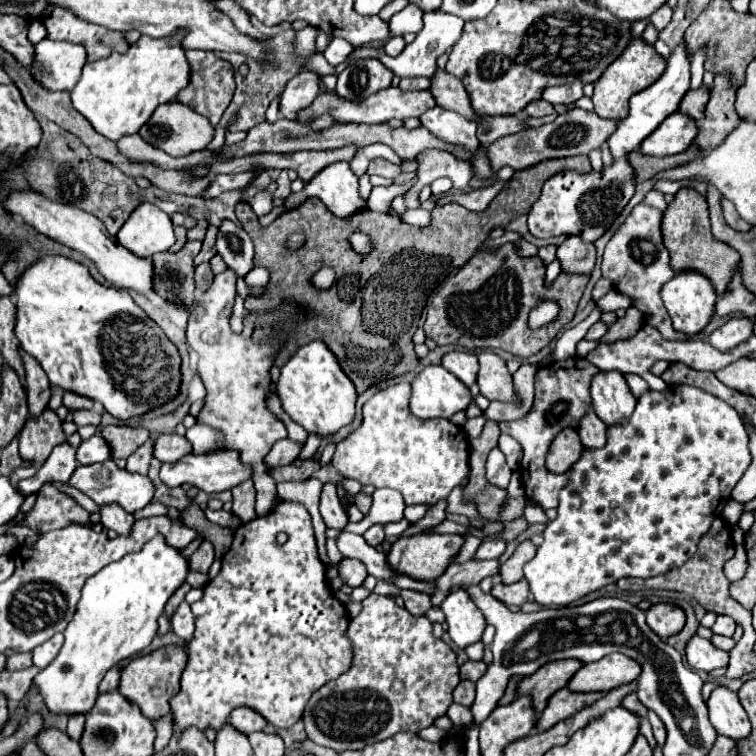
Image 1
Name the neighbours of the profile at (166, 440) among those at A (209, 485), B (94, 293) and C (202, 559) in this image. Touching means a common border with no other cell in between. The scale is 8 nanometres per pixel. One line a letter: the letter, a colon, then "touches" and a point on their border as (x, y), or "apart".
A: touches (171, 462)
B: apart
C: apart

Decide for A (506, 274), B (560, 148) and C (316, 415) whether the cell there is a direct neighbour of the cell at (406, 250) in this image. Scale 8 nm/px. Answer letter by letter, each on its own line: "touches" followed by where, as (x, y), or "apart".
A: touches (449, 276)
B: touches (550, 159)
C: touches (335, 357)

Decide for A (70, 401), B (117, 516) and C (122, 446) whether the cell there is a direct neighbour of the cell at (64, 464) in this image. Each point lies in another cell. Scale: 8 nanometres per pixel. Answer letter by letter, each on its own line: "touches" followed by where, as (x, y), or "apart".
A: apart
B: apart
C: apart

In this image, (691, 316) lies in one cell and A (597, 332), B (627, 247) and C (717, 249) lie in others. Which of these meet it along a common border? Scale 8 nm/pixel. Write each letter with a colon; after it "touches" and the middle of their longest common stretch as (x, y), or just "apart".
A: apart
B: touches (669, 314)
C: touches (703, 275)

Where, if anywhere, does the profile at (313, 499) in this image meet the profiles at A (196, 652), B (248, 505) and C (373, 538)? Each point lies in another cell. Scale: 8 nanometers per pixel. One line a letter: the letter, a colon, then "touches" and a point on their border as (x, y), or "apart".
A: touches (312, 527)
B: apart
C: apart

